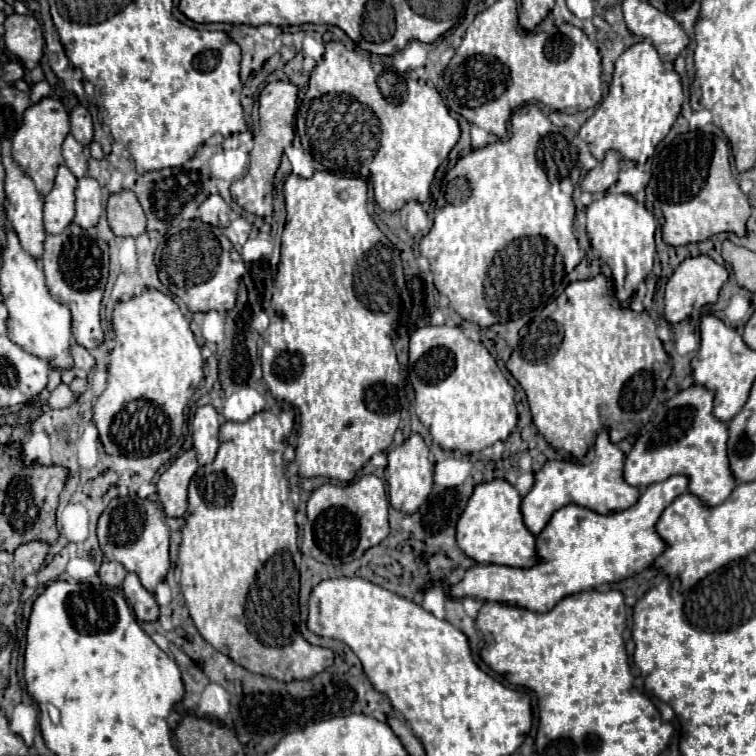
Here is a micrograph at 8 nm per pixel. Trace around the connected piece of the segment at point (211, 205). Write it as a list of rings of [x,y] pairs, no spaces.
[[[211,194],[211,196],[201,204],[197,216],[199,216],[203,222],[211,224],[211,226],[221,226],[221,228],[225,228],[225,226],[229,226],[229,222],[231,222],[231,220],[229,220],[231,208],[225,204],[225,200],[223,200],[219,194]]]

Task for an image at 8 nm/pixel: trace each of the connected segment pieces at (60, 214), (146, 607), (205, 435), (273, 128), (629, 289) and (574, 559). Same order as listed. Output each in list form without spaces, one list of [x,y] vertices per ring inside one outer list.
[[[65,164],[59,166],[55,176],[55,186],[43,196],[43,224],[47,234],[59,234],[75,216],[75,186],[77,178],[69,172]]]
[[[127,574],[127,576],[125,576],[125,580],[123,580],[123,596],[125,596],[127,604],[133,608],[135,616],[137,616],[139,620],[143,620],[143,622],[153,622],[153,620],[157,620],[157,616],[159,616],[159,606],[157,606],[157,602],[155,602],[153,594],[149,594],[149,592],[141,586],[137,574]]]
[[[199,406],[193,416],[193,448],[197,452],[197,460],[201,466],[209,464],[219,448],[217,430],[221,426],[219,414],[213,406]]]
[[[269,82],[259,94],[259,132],[255,132],[255,148],[251,150],[251,164],[243,178],[231,184],[233,200],[247,212],[257,216],[270,216],[273,213],[273,179],[283,148],[291,144],[295,130],[293,120],[297,112],[297,86],[291,82]]]
[[[605,192],[597,200],[593,200],[593,204],[587,206],[585,216],[591,248],[594,254],[611,268],[614,293],[619,302],[627,302],[653,268],[657,218],[644,203],[627,194],[613,192]]]
[[[671,476],[663,482],[651,484],[641,492],[641,498],[627,510],[615,512],[615,514],[597,514],[589,508],[581,508],[577,504],[567,504],[559,508],[545,530],[537,536],[537,556],[539,562],[531,568],[511,568],[511,566],[497,566],[497,564],[473,564],[471,568],[465,570],[463,578],[455,584],[441,584],[447,596],[457,596],[457,600],[463,600],[467,596],[475,600],[491,600],[491,602],[501,602],[501,604],[513,604],[519,608],[529,608],[533,612],[549,612],[563,596],[577,594],[589,588],[595,588],[599,584],[607,582],[619,582],[627,576],[639,574],[647,570],[653,560],[665,550],[665,542],[657,536],[655,532],[655,522],[677,496],[685,494],[687,490],[687,476]]]

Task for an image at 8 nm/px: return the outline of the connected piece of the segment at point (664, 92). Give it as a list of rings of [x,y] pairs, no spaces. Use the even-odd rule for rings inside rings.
[[[643,40],[627,48],[615,62],[609,94],[595,114],[581,126],[579,136],[587,142],[589,152],[597,160],[603,160],[607,150],[617,150],[621,158],[645,164],[675,124],[681,104],[683,84],[679,74],[661,62],[651,42]]]

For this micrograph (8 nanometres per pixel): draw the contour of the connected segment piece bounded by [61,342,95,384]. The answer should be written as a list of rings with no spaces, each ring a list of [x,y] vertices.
[[[71,342],[71,356],[73,356],[73,368],[63,370],[63,376],[61,376],[63,384],[69,384],[73,378],[87,378],[87,374],[95,366],[93,356],[77,342]]]

